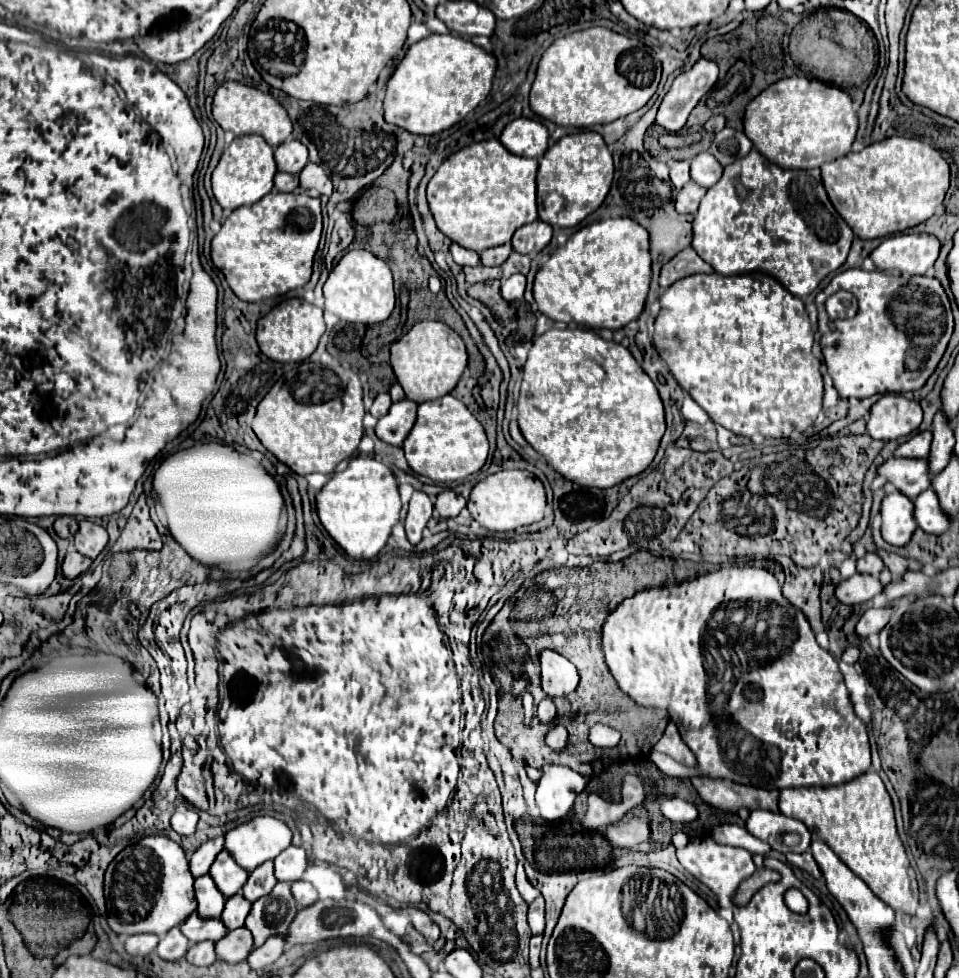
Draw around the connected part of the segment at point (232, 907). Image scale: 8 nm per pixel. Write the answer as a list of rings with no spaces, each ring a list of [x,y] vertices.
[[[234,894],[226,900],[226,908],[222,912],[222,922],[226,924],[228,930],[240,928],[240,926],[244,926],[244,920],[246,920],[250,908],[252,908],[252,904],[246,902],[246,898],[242,898],[242,894]]]

